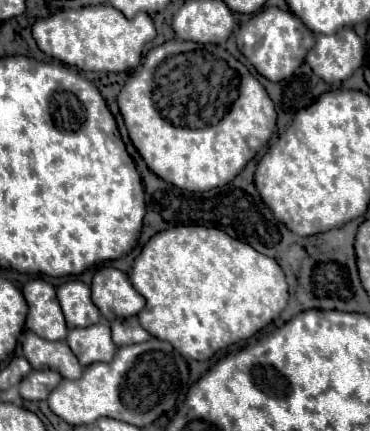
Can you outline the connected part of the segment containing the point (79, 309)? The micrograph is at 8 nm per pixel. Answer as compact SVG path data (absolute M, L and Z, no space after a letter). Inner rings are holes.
M79 280L65 282L63 286L57 288L57 298L69 328L91 326L91 322L101 320L97 306L91 302L91 290L87 284Z

